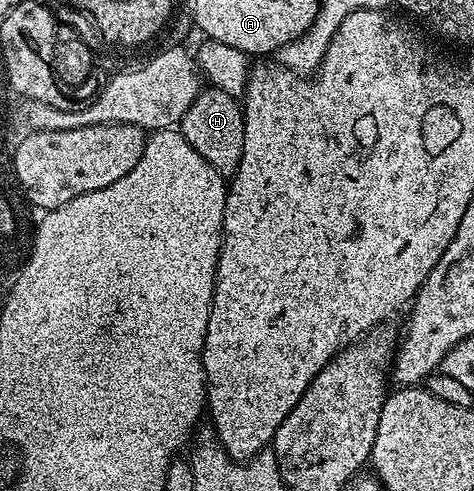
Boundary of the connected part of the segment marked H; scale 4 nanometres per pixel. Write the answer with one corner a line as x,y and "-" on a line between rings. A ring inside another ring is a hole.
213,86
203,87
192,106
188,106
180,125
180,131
188,146
192,146
192,150
196,150
196,154
200,154
204,162
208,162
226,178
234,175
244,154
243,105
234,100
237,100
235,93

